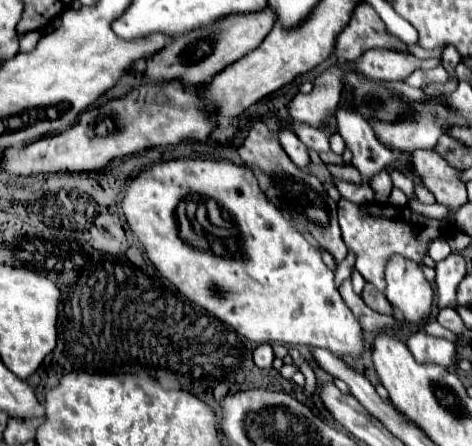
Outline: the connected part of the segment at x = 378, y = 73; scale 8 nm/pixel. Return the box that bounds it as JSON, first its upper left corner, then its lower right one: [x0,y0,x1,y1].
[347,48,440,82]

